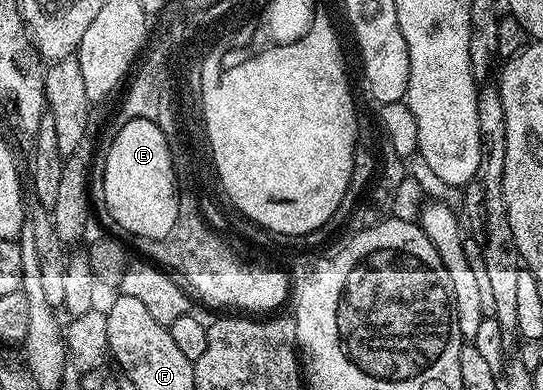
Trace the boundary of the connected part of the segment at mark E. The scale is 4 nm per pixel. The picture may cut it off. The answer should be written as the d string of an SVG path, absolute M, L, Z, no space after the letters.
M150 120L126 122L117 131L105 167L106 209L129 236L161 239L174 229L179 197L170 149L162 129Z

